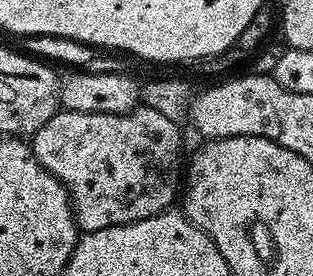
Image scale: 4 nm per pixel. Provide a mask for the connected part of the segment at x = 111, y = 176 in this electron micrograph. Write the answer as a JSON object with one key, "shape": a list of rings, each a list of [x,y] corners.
{"shape":[[[140,105],[134,111],[127,111],[123,115],[118,115],[117,113],[77,113],[76,111],[60,109],[56,111],[53,117],[49,117],[49,121],[45,121],[45,125],[41,125],[41,129],[37,129],[35,135],[30,136],[29,146],[31,152],[37,157],[39,164],[49,173],[53,173],[53,177],[57,177],[62,181],[63,186],[67,188],[67,194],[71,196],[71,210],[75,212],[75,223],[79,226],[80,232],[86,233],[88,231],[109,229],[126,223],[136,223],[154,215],[164,214],[170,208],[167,206],[174,199],[176,202],[177,196],[181,191],[181,172],[185,167],[183,135],[179,132],[179,127],[180,124],[176,120],[165,117],[165,113],[146,105]]]}

